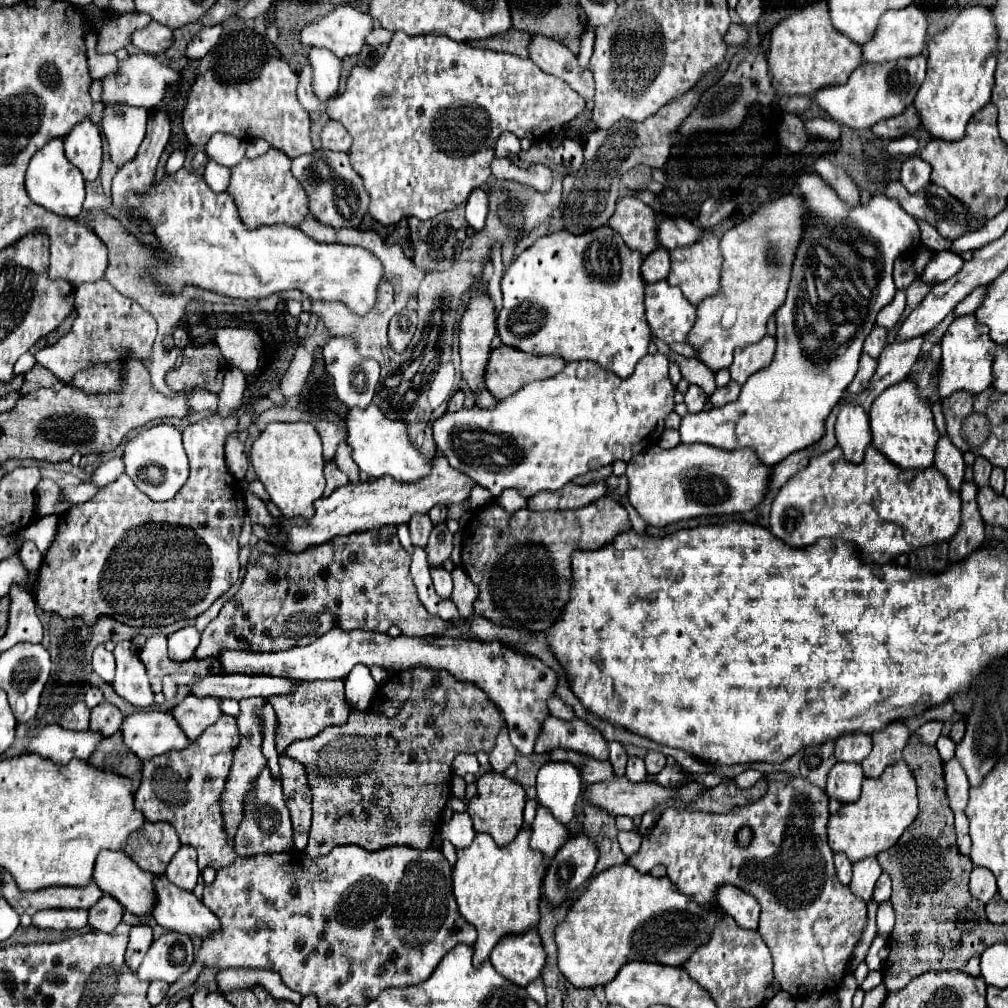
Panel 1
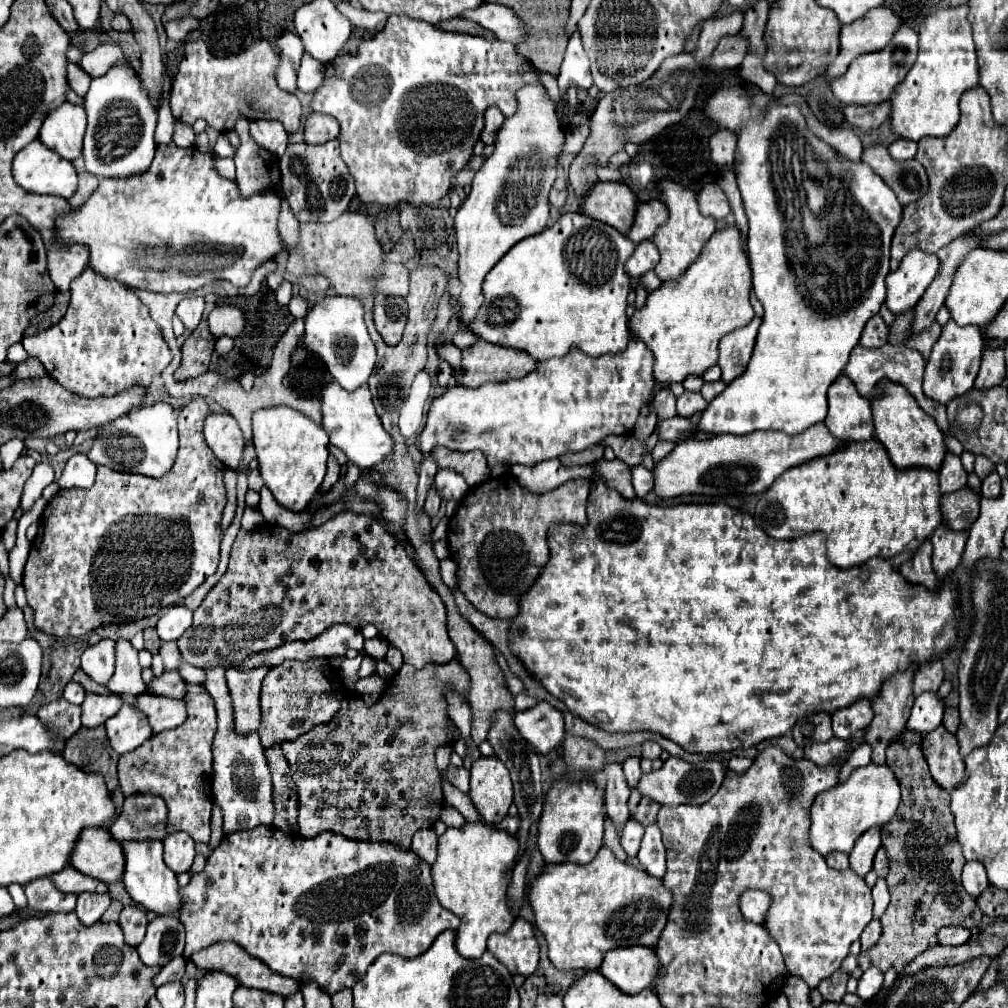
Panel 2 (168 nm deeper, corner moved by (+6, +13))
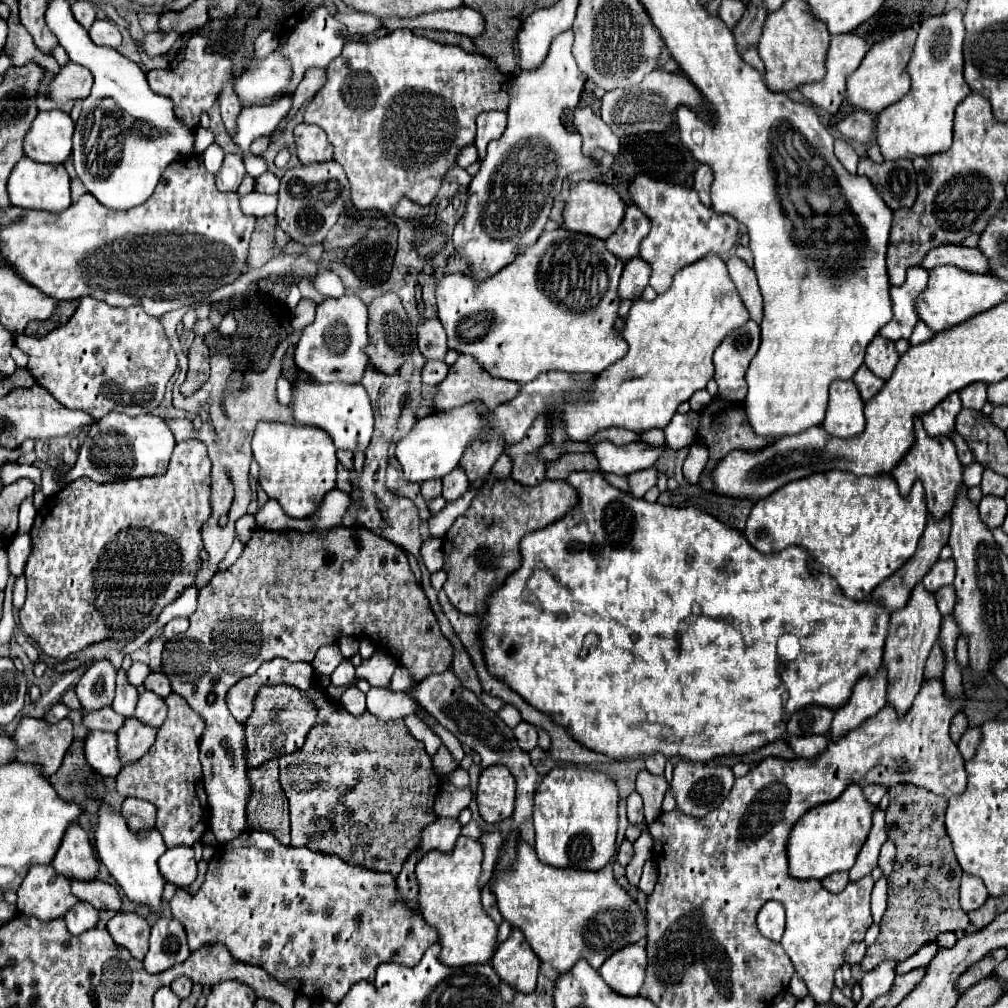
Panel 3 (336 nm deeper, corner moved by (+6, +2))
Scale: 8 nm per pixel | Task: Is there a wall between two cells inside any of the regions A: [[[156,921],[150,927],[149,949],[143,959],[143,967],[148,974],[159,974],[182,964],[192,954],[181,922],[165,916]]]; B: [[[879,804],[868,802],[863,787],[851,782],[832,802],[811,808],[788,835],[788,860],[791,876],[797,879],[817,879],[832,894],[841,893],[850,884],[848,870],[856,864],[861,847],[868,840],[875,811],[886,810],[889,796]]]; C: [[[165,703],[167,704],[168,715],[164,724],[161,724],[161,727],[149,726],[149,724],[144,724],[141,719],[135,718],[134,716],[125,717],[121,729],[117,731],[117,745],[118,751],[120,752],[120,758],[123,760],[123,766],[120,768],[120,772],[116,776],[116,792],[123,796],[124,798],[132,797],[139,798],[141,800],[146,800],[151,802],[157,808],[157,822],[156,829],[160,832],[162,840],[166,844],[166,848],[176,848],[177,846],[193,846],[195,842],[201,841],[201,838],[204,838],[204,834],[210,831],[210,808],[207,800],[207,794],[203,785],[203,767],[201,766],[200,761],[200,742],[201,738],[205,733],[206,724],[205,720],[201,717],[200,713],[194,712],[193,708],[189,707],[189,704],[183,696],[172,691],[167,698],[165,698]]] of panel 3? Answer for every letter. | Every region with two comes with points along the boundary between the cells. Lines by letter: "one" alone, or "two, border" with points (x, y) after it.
A: one
B: two, border (847, 871), (833, 871), (819, 880)
C: two, border (159, 727), (156, 737), (148, 749), (136, 760), (130, 761), (123, 766)

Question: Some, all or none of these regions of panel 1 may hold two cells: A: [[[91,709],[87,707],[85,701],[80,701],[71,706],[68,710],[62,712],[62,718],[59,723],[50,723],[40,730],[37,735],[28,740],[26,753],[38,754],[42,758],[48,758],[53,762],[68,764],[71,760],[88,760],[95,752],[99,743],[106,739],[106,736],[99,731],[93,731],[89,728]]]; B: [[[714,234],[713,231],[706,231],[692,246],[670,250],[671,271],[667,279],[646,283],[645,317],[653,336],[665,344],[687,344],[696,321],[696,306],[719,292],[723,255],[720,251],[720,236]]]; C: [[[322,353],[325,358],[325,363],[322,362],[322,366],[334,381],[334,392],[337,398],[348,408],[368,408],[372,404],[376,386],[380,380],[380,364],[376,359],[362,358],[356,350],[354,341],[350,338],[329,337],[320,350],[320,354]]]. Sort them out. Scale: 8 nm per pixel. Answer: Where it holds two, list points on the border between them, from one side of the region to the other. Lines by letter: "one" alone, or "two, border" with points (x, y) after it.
A: two, border (57, 723), (66, 729), (89, 729)
B: two, border (667, 279), (666, 281), (670, 285), (675, 285), (695, 306)
C: one

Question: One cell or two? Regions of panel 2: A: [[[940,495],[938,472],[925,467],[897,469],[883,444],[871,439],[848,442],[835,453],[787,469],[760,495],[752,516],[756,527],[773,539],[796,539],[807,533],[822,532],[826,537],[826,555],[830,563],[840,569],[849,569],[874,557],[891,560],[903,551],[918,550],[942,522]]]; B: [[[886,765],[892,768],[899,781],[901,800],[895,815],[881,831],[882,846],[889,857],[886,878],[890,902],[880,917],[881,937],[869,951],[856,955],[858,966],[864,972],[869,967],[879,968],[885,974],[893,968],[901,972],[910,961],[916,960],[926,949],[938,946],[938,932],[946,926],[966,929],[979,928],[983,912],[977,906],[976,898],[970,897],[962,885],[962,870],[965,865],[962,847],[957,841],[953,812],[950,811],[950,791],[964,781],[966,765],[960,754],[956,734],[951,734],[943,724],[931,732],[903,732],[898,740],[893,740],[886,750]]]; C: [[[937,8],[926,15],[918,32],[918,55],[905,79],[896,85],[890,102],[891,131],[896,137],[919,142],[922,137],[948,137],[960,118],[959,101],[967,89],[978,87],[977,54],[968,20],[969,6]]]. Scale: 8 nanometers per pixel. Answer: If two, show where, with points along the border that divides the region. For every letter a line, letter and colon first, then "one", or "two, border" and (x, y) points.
A: one
B: two, border (922, 734), (920, 751), (926, 762), (928, 773), (940, 786), (949, 792)
C: one

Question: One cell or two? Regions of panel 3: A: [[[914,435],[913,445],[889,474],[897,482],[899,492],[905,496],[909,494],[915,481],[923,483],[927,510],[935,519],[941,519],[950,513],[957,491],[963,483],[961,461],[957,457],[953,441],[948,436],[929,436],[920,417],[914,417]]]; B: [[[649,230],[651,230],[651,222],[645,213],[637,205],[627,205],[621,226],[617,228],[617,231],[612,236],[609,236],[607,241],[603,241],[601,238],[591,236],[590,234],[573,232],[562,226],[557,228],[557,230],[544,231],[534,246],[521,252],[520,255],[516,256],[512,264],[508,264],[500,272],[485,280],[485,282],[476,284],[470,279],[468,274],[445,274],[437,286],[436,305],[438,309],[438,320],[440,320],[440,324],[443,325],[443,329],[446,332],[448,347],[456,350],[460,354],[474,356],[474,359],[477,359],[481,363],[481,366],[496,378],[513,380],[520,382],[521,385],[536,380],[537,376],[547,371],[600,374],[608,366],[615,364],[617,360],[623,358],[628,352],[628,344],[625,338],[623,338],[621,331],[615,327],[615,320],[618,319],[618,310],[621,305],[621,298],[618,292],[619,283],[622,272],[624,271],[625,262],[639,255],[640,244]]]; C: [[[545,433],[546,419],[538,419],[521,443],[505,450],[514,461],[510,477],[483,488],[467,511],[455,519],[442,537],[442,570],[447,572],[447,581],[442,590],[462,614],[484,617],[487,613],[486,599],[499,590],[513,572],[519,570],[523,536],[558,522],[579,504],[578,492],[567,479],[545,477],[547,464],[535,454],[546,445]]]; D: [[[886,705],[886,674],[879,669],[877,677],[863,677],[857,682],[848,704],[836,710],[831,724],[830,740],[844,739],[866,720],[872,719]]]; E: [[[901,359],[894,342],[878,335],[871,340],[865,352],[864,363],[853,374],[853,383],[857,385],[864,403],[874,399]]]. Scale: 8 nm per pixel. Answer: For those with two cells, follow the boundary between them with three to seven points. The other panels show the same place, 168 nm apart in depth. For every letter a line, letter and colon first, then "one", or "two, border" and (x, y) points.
A: one
B: two, border (605, 241), (605, 246), (625, 261)
C: two, border (510, 477), (525, 485), (535, 485), (545, 479)
D: one
E: two, border (864, 362), (871, 371), (885, 381)

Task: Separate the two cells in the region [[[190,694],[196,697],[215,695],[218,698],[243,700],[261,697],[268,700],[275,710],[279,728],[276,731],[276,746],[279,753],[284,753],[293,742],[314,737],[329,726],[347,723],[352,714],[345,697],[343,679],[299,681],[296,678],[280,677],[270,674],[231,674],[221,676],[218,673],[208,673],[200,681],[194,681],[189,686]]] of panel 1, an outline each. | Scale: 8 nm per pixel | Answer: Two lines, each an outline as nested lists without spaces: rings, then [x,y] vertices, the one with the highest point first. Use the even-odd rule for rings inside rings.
[[[208,673],[200,681],[189,686],[190,694],[196,697],[215,695],[218,698],[243,700],[261,697],[268,700],[270,696],[289,694],[295,690],[299,680],[270,674],[231,674],[221,676]]]
[[[343,679],[299,681],[294,691],[270,696],[268,702],[275,710],[276,721],[279,721],[276,731],[276,746],[279,753],[284,753],[291,743],[314,737],[329,726],[346,724],[348,716],[352,714],[352,707],[345,697]]]

